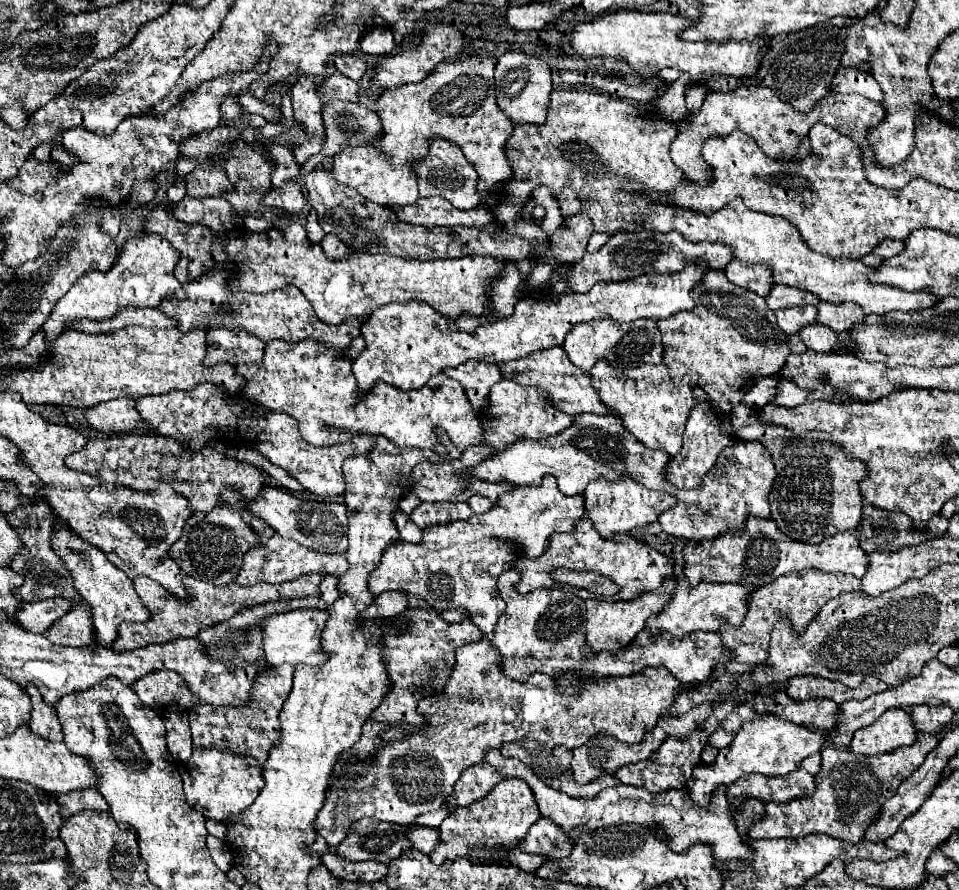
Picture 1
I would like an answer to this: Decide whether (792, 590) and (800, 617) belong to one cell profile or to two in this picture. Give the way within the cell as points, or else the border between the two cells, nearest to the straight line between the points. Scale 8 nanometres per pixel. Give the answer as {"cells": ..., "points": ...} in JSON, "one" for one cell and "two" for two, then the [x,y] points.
{"cells":"one","points":[[795,604]]}

